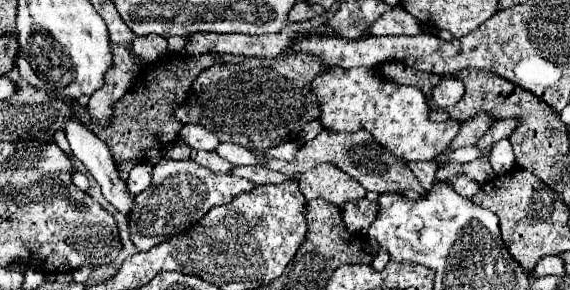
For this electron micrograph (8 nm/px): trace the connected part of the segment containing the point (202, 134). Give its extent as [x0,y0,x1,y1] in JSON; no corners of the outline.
[180,125,220,151]

